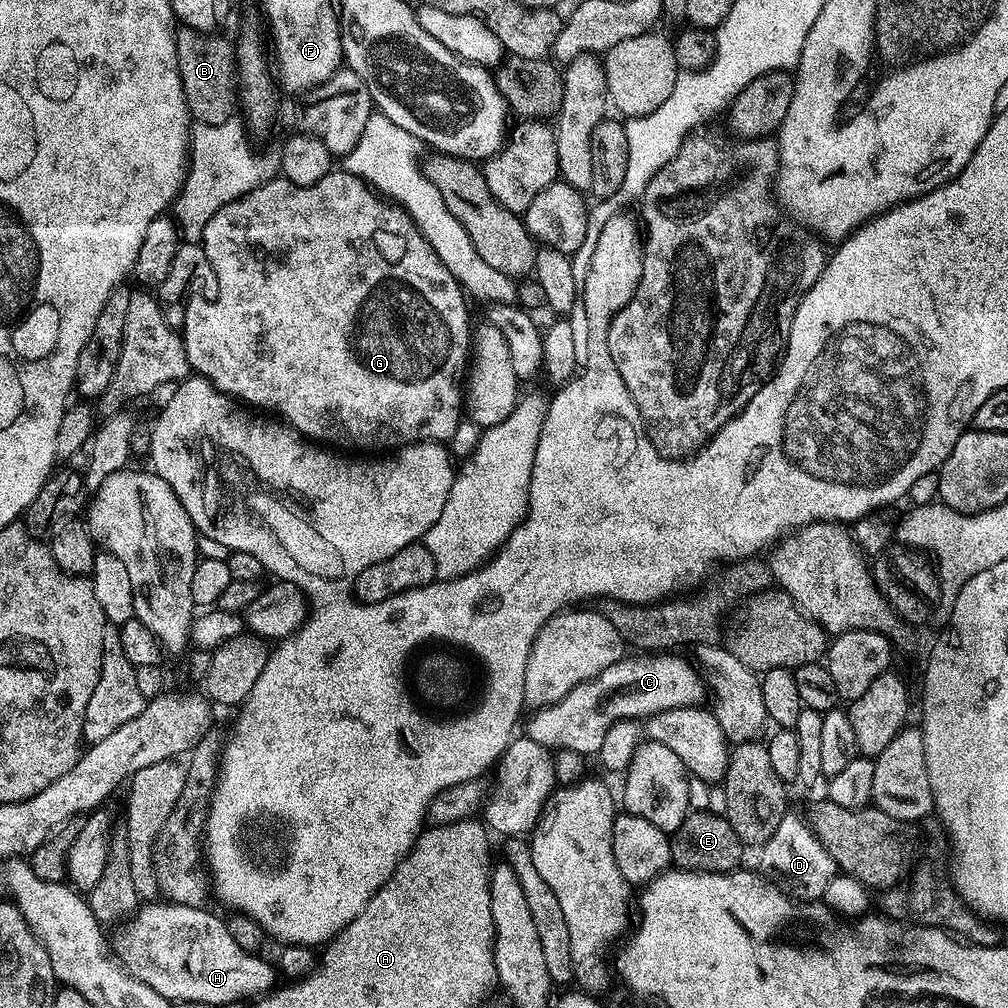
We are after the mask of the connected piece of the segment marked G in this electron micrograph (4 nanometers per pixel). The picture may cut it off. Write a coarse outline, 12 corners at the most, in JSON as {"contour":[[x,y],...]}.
{"contour":[[343,170],[222,206],[195,375],[324,446],[451,441],[469,301]]}

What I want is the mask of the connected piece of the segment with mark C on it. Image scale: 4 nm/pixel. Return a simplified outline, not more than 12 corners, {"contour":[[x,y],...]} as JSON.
{"contour":[[680,654],[625,655],[526,734],[585,758],[613,724],[699,705],[704,680]]}

